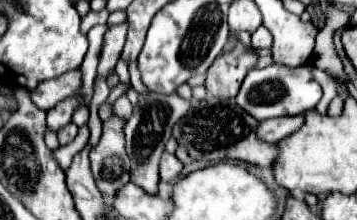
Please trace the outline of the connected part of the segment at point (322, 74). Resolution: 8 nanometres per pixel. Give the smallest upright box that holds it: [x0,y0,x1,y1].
[306,63,338,113]

